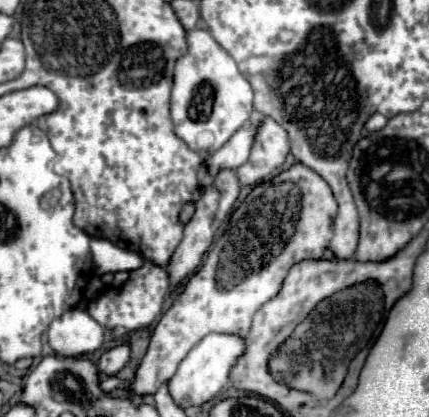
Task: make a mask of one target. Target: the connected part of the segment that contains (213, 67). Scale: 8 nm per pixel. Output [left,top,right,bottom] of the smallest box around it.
[171,29,253,153]

